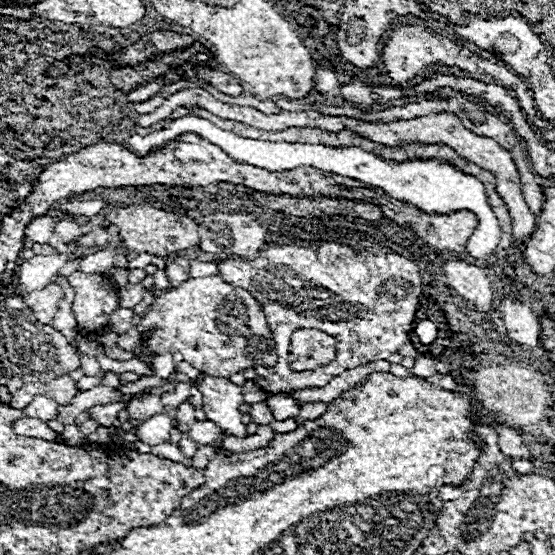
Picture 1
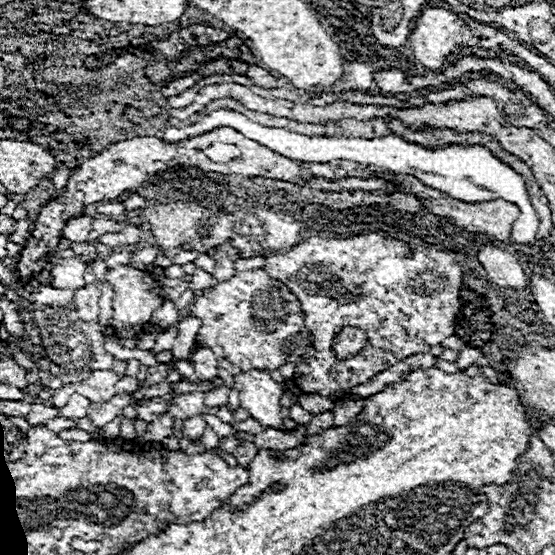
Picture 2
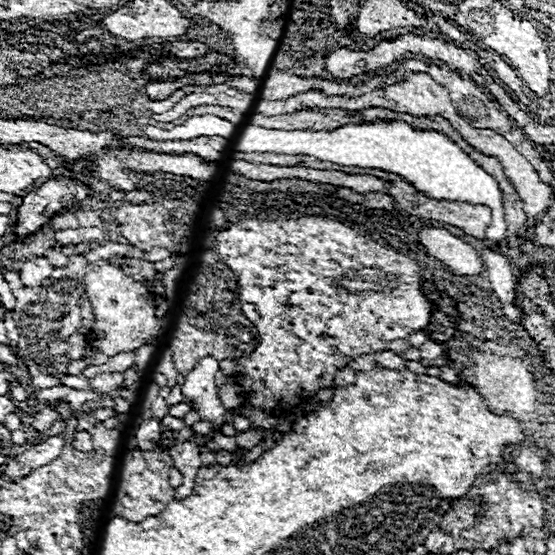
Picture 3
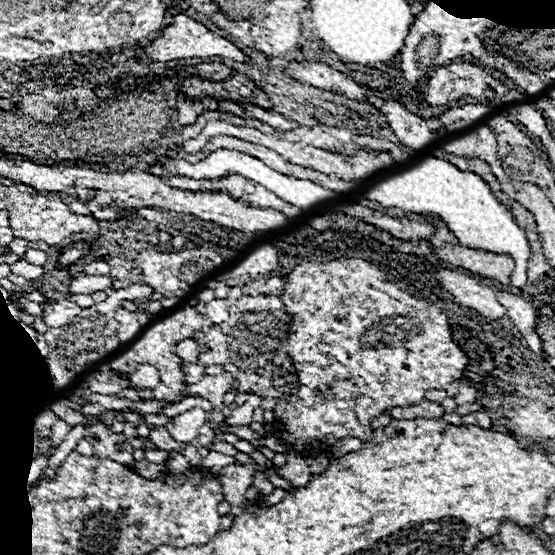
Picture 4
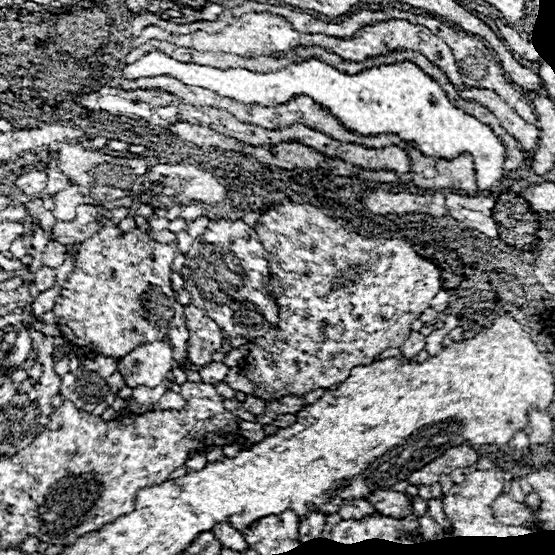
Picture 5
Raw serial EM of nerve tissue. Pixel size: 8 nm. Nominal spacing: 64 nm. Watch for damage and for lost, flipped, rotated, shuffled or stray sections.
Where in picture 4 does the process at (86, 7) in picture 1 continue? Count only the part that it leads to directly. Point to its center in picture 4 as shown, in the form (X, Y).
(184, 38)

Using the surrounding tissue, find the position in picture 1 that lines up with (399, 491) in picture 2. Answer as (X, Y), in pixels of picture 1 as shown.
(358, 496)

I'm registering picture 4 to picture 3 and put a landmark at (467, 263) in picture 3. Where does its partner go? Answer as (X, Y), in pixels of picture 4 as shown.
(491, 312)

